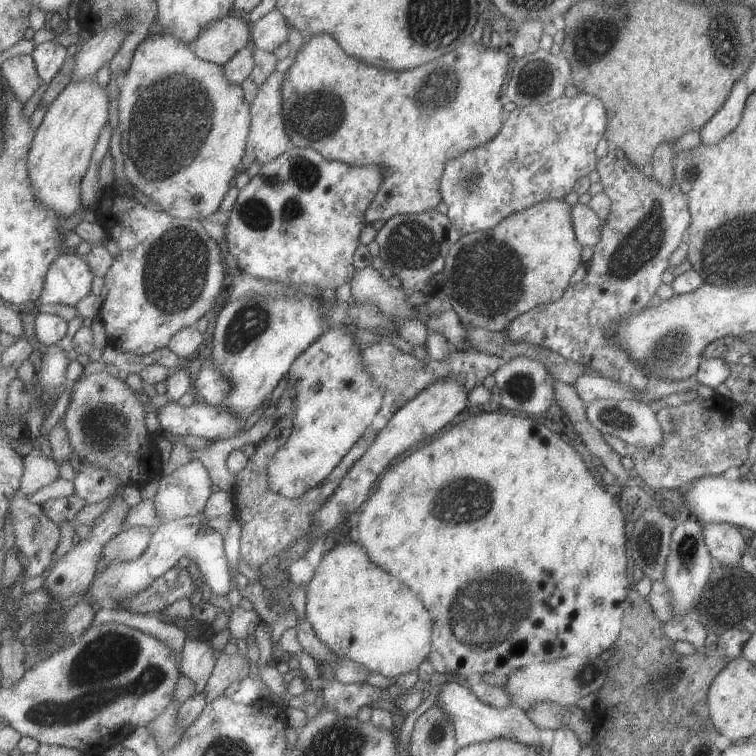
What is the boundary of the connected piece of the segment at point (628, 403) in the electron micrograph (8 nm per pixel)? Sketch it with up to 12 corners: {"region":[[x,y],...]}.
{"region":[[585,403],[590,426],[641,449],[664,433],[647,403]]}

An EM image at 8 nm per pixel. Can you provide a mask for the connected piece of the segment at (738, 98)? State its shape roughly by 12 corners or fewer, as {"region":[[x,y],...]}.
{"region":[[748,70],[721,109],[700,129],[701,143],[716,144],[741,121]]}

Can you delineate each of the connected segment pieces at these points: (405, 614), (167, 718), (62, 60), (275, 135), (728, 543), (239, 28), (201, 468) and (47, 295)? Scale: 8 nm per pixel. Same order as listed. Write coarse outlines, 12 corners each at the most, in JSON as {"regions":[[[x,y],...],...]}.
{"regions":[[[361,542],[331,548],[308,620],[337,658],[396,680],[434,650],[409,586]],[[173,703],[147,727],[158,750],[174,750],[186,736]],[[45,42],[31,53],[42,83],[51,85],[68,62],[67,48]],[[274,71],[250,106],[252,130],[238,171],[291,147],[283,117],[285,72]],[[703,523],[708,554],[735,567],[747,549],[739,530]],[[237,13],[212,23],[192,44],[202,60],[227,65],[252,45]],[[198,459],[163,474],[153,498],[162,524],[203,516],[213,494]],[[85,257],[53,262],[40,304],[73,306],[91,292]]]}

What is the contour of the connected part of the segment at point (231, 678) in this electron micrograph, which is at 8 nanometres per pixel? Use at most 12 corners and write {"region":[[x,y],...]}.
{"region":[[243,651],[222,654],[208,686],[208,704],[226,694],[234,681],[250,676]]}

